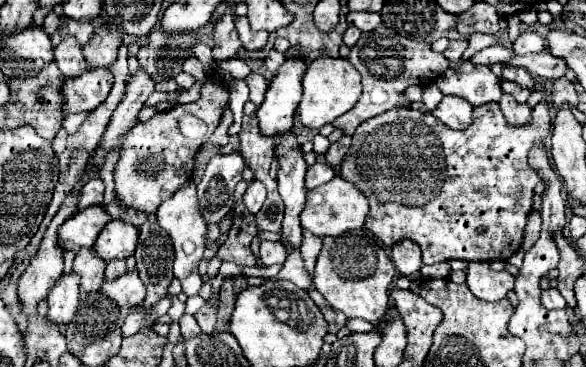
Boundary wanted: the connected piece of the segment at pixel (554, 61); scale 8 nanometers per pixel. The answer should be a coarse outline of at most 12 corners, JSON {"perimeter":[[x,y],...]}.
{"perimeter":[[552,52],[514,56],[508,64],[532,76],[558,80],[568,66]]}

